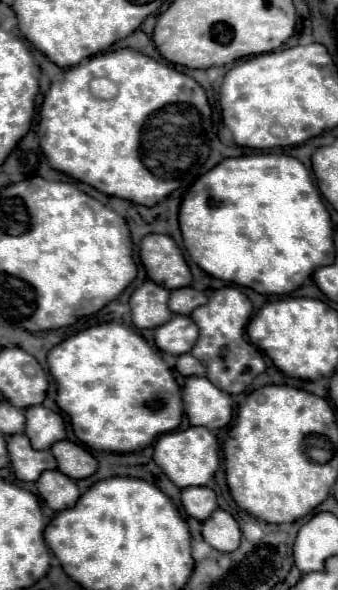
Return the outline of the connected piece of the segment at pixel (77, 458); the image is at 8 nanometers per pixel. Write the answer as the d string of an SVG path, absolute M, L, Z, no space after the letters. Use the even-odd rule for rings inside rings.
M67 439L57 441L51 447L51 453L57 459L57 469L71 479L85 479L97 471L95 457L81 445L71 443Z

